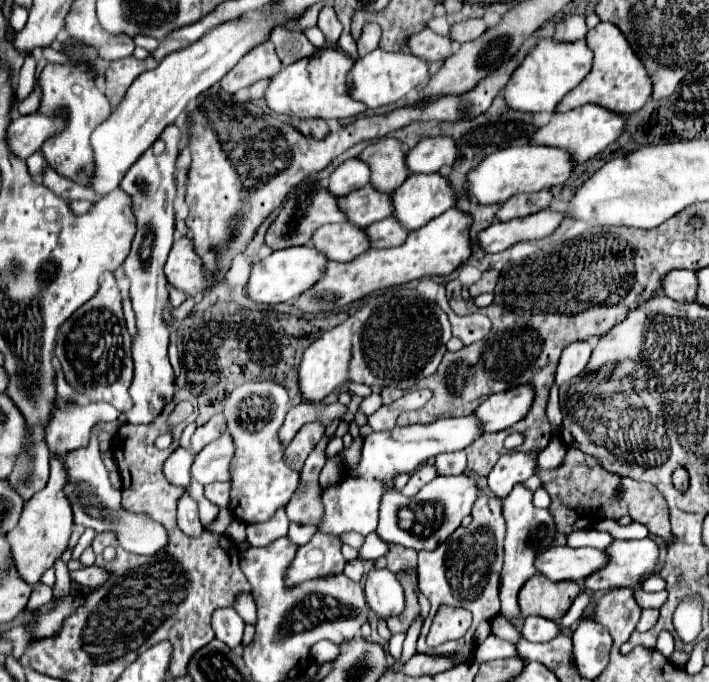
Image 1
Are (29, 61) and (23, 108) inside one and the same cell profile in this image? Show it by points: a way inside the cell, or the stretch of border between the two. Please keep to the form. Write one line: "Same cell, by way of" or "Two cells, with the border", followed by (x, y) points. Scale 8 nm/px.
Two cells, with the border (17, 104), (25, 100), (25, 98), (33, 91), (37, 84)

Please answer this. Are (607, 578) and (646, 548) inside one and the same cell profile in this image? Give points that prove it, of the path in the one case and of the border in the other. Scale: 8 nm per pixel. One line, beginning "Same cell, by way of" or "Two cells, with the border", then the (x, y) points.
Same cell, by way of (628, 566)

